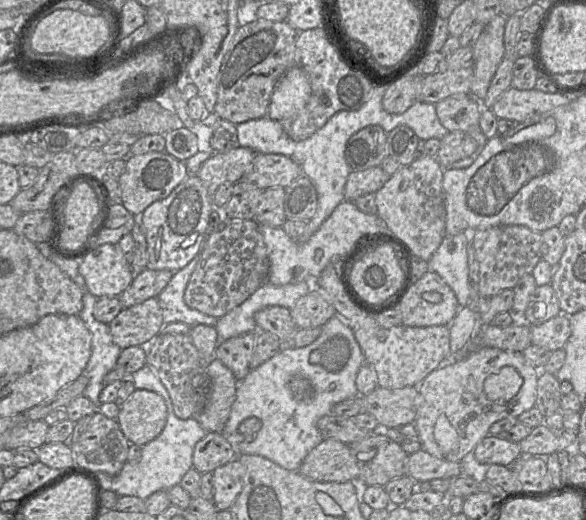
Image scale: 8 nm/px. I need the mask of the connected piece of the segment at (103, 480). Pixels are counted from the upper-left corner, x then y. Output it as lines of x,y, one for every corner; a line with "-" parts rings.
148,364
133,373
131,380
136,389
155,392
164,399
168,413
166,425
158,437
141,447
142,455
138,463
132,464
127,461
120,473
113,477
99,473
99,480
103,491
113,491
119,497
135,496
146,500
157,491
169,490
180,484
184,475
193,467
195,445
203,439
208,432
201,427
196,417
183,420
176,416
167,389

